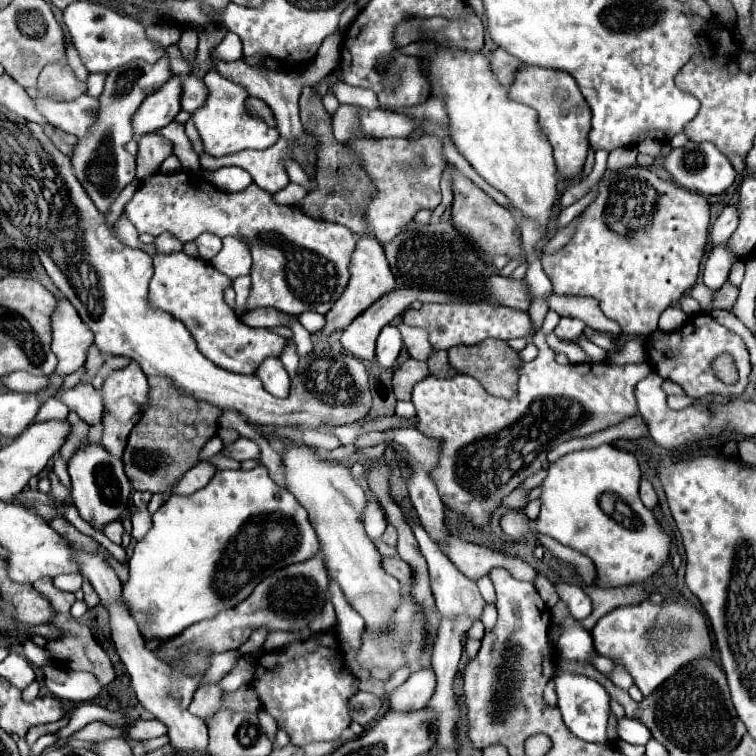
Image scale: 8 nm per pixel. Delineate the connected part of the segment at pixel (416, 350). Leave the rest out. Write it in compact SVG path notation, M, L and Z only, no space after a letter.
M401 325L399 331L403 335L403 343L405 343L407 351L409 351L409 357L417 359L417 361L427 361L427 357L433 351L433 347L431 347L431 343L427 339L427 333L423 329L407 327L407 325Z

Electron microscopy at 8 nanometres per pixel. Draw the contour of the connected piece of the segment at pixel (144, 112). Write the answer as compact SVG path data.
M173 75L169 83L165 83L161 91L149 95L145 103L141 103L141 107L137 109L137 115L133 115L135 137L153 133L169 125L173 117L181 111L179 97L181 97L181 79Z

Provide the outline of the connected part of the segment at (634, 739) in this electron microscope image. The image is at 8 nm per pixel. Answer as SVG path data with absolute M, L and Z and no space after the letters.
M621 717L617 721L617 737L627 743L645 745L651 739L651 733L647 733L647 727L641 725L639 721L629 719L629 717Z

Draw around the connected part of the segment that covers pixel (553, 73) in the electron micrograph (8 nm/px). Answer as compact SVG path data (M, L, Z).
M521 67L515 81L509 87L509 97L513 101L525 103L539 113L539 125L547 133L553 147L557 171L561 179L573 179L581 173L585 157L589 153L587 135L591 131L591 109L585 103L575 79L567 71L557 71L549 67Z

